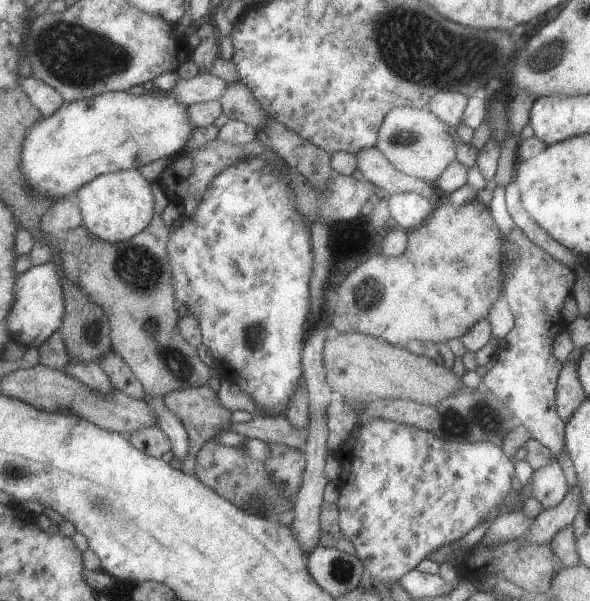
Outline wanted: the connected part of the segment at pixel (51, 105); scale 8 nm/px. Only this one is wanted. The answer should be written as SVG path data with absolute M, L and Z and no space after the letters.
M21 78L21 88L27 92L31 102L41 110L45 118L53 116L65 104L65 98L61 96L61 92L47 86L41 79Z

